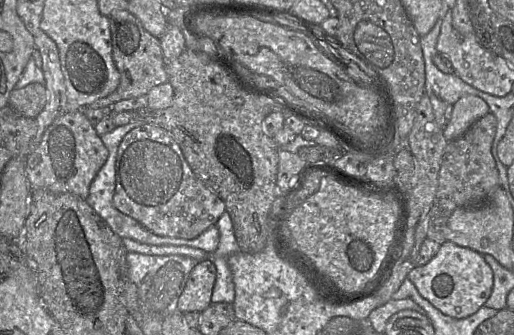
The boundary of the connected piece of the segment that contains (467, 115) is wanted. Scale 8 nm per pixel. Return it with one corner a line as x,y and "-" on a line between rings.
464,95
453,104
450,120
443,128
447,141
460,138
474,122
489,113
489,106
480,97

